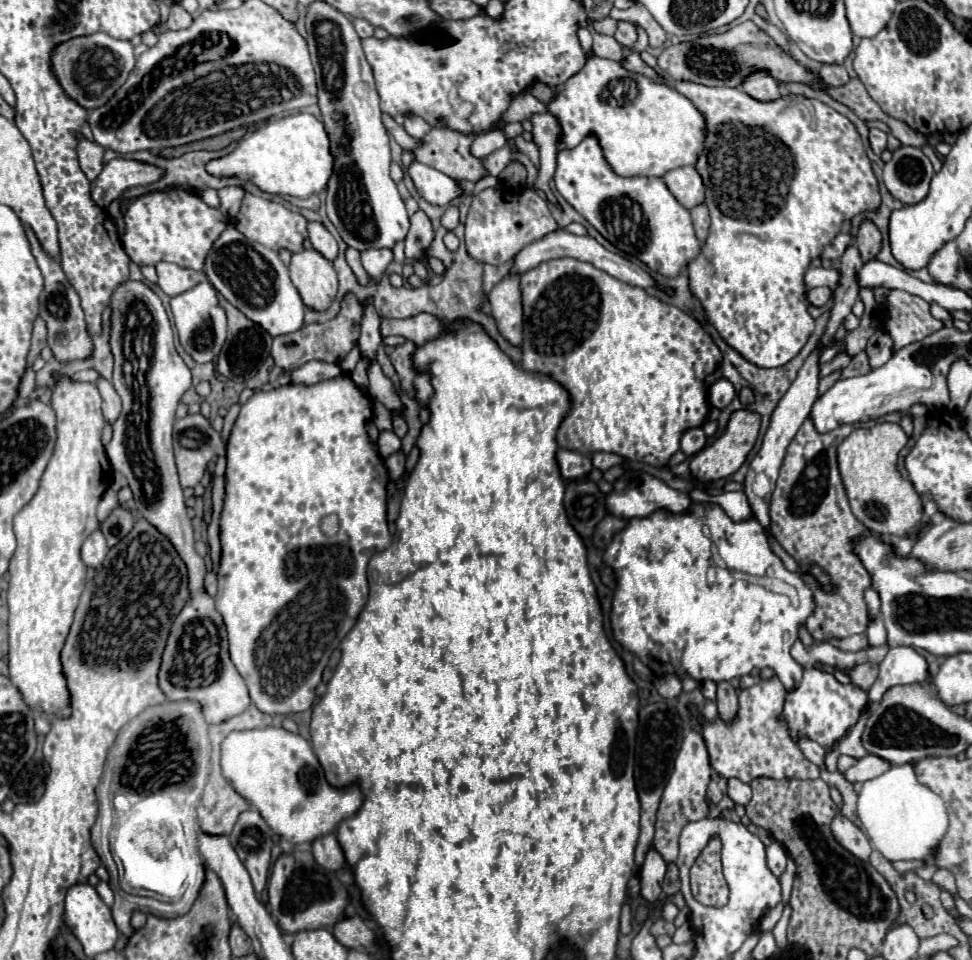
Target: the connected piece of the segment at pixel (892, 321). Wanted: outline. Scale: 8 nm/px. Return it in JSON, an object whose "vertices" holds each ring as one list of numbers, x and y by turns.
{"vertices":[[902,290,890,292,886,310,888,312,882,310,884,328,894,340,894,350,918,342,944,326,940,320,932,318,928,302]]}

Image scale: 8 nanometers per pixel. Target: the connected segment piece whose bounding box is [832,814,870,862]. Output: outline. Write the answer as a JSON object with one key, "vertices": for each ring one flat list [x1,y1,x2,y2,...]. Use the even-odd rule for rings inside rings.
{"vertices":[[838,814,832,822,832,834,838,840,838,844,842,848,846,848,848,852,852,852,852,856,856,856,858,860,868,860,870,856,870,842,864,836,864,832,850,822,848,818,844,818,842,814]]}

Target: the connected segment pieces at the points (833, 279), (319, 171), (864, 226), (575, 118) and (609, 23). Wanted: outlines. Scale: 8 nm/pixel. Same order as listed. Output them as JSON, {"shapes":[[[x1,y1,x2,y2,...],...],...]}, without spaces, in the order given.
{"shapes":[[[810,268,804,278,808,290,816,286,828,286,834,290,838,286,838,280,840,280,840,272,834,268]],[[292,114,272,120,238,140,230,154,210,160,206,164,206,172,216,178,238,176,242,180,250,180,266,194,308,198,326,188,332,164,334,158,330,154,330,140,322,122,312,114]],[[864,220,864,222,860,224,860,228,858,228,856,238,854,238,854,244,858,246,860,256,862,256,864,262,876,258,876,254,880,252,880,242,882,242,880,230,874,226,874,222]],[[592,56,578,74,568,78,556,90,558,98,548,104,548,112,554,114,562,126,558,148,574,148,588,134,596,132,606,160,620,176,664,176,668,170,696,164,700,148,704,148,704,114,668,82,654,82,644,74,628,72,620,62]],[[604,18,604,20,600,20,600,22,592,22,592,28,594,28,598,34,608,34,608,36,612,36,612,34,616,32,616,26,618,26,618,22,612,20,612,18]]]}

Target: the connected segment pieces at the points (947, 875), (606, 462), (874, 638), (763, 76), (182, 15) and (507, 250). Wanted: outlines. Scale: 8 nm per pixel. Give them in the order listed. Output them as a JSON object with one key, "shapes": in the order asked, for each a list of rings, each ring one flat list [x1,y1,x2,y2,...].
{"shapes":[[[940,868,940,870,934,874,932,882,936,882,940,888,946,888,950,894,954,894,954,892,956,892,954,876,952,876,952,872,948,872,948,870,944,870,944,868]],[[596,452,596,454,592,454,592,464,594,464,594,468,598,468,598,470,602,470,602,472,606,472,606,470,610,470,612,466,618,466,618,464,622,464,622,462,624,462,624,458,618,456,618,454,606,454,606,452]],[[868,616,868,630,866,630,866,636,868,636,868,642,870,646,884,646,886,644,886,628,884,628,884,622,882,618,872,618]],[[756,72,748,76,746,82,742,84,742,92,746,92,748,96,760,102,774,102,780,98,778,84,766,72]],[[174,6,174,8,170,8,170,16,168,16,168,20,166,20,166,22,160,22,160,24,154,28,154,32,160,34,160,32,168,32,168,30,188,28,188,26,192,24,192,20,194,20,194,18,192,18,184,8]],[[504,186,482,190,474,196,464,226,468,254,484,264,504,264,514,258,520,248,532,244,532,240,544,238,558,228,546,200,528,186,524,190,512,190]]]}

